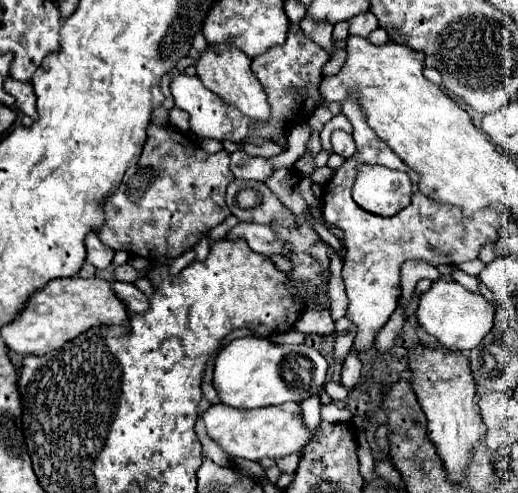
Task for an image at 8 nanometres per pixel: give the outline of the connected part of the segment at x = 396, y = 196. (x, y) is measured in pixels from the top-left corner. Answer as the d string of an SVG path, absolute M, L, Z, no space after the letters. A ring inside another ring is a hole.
M361 166L353 186L353 200L373 214L397 214L411 204L409 174L383 166Z

